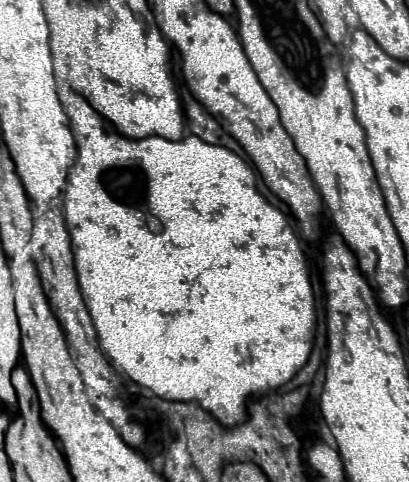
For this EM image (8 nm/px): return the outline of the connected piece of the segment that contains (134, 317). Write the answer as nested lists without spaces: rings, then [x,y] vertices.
[[[60,87],[58,97],[70,119],[70,129],[78,149],[78,157],[66,175],[64,217],[66,229],[72,237],[72,253],[82,299],[92,315],[100,349],[106,357],[110,357],[112,365],[126,371],[138,385],[152,389],[158,397],[168,401],[198,401],[222,425],[236,425],[236,421],[244,421],[244,401],[248,401],[248,397],[256,397],[256,393],[268,393],[270,389],[290,381],[292,375],[296,375],[308,361],[314,343],[316,315],[312,285],[306,269],[306,257],[288,219],[256,191],[252,169],[234,151],[204,143],[196,135],[180,141],[168,141],[158,135],[130,139],[120,135],[114,125],[74,89]]]

